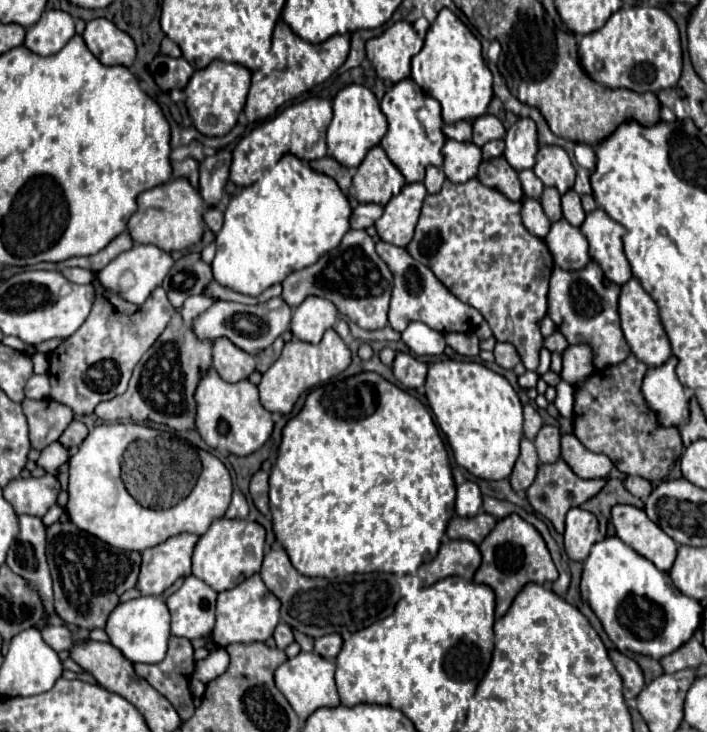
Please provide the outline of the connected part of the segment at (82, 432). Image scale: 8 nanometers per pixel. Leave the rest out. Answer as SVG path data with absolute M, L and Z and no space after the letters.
M73 420L73 422L67 426L67 430L61 434L59 442L61 442L65 448L77 448L77 446L87 438L87 434L89 434L87 426L85 426L83 422L79 422L79 420Z

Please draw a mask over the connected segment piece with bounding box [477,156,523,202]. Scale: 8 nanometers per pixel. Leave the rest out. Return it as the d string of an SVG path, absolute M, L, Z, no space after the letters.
M491 158L481 162L479 166L479 174L477 178L489 186L499 190L501 194L505 194L509 200L517 202L523 198L523 190L521 190L521 182L517 172L509 166L509 162L505 162L505 158Z

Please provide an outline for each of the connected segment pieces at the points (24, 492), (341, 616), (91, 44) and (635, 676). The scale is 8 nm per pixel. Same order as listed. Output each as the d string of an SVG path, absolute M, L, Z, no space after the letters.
M45 474L41 478L15 478L3 488L3 496L15 508L17 516L45 516L45 512L57 502L61 484L57 476Z
M273 544L263 558L261 578L281 600L281 620L311 638L321 638L333 632L343 634L343 626L351 634L363 630L365 626L387 618L401 600L401 588L393 574L353 574L337 582L327 578L307 578L293 568L287 552L279 544Z
M107 18L87 22L83 40L93 56L105 66L131 66L135 60L135 44L131 36L121 32Z
M609 650L609 658L615 664L617 672L623 678L623 696L627 700L637 698L637 694L643 690L645 680L643 680L643 672L639 668L639 664L627 656L623 656L619 650Z

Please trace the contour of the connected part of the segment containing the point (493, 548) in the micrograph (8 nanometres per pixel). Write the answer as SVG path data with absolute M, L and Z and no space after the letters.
M511 514L503 520L499 520L497 526L491 530L491 534L481 542L479 550L483 554L483 564L475 574L475 582L487 584L493 588L493 592L497 596L497 608L495 608L497 618L505 616L513 598L519 594L519 590L525 584L529 584L529 582L545 584L545 582L557 580L557 568L549 556L545 540L535 530L535 526L531 526L517 514Z

